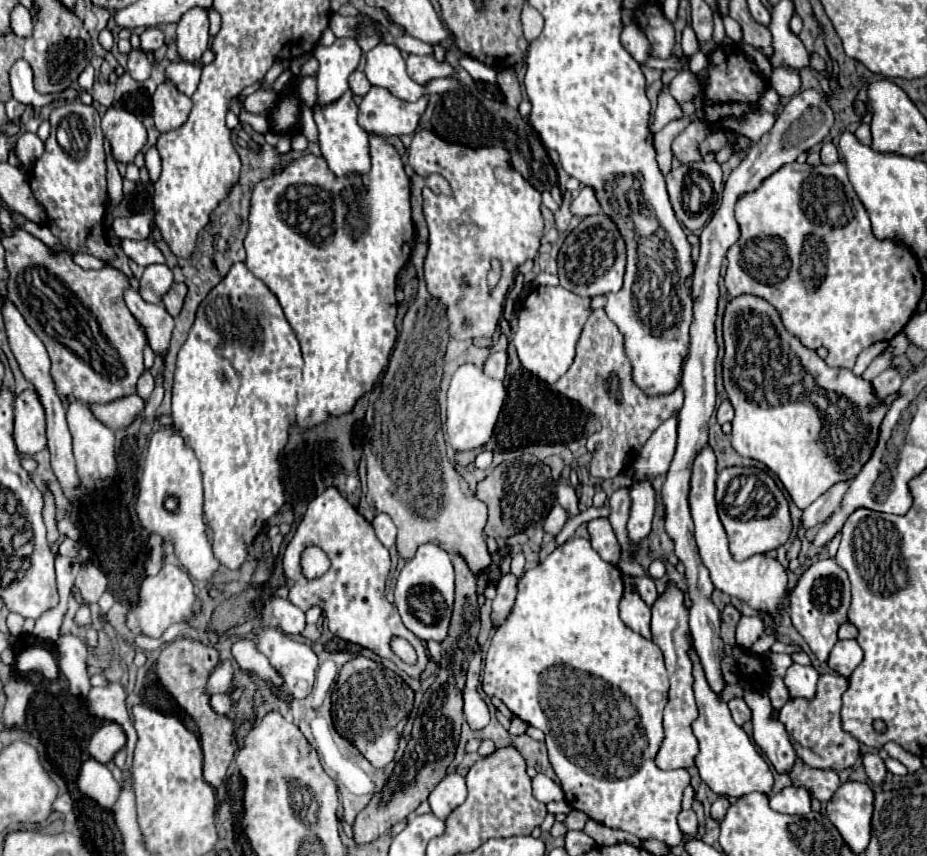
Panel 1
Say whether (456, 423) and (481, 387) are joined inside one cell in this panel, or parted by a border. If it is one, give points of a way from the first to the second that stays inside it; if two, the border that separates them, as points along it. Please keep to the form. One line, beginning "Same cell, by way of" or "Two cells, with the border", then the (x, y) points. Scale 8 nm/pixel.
Same cell, by way of (456, 415)

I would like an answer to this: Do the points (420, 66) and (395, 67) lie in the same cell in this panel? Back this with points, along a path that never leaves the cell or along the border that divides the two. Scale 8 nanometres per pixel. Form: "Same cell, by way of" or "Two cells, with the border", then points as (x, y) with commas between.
Two cells, with the border (405, 57), (408, 75), (416, 83), (428, 84), (430, 81), (442, 77), (454, 77)

